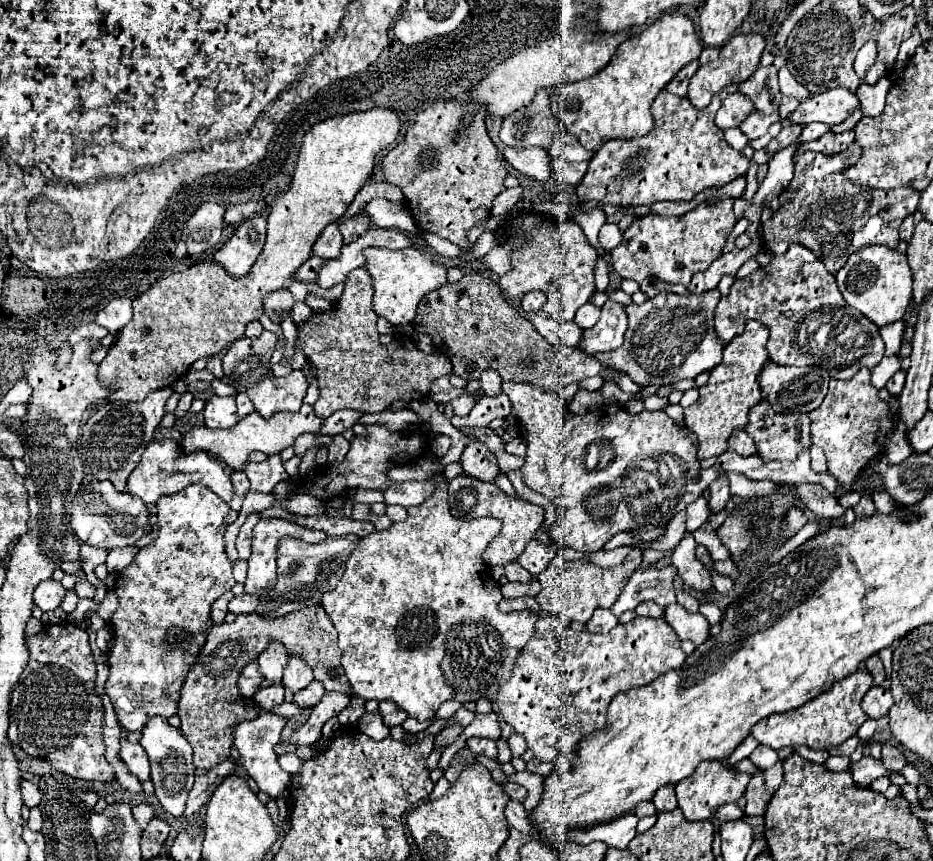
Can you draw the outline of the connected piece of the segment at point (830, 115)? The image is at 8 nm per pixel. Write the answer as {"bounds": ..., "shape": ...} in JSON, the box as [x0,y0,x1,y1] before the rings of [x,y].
{"bounds":[791,87,859,125],"shape":[[[835,87],[825,93],[811,95],[807,101],[803,101],[791,115],[791,123],[807,125],[819,121],[833,125],[845,121],[855,109],[859,109],[857,95],[845,87]]]}

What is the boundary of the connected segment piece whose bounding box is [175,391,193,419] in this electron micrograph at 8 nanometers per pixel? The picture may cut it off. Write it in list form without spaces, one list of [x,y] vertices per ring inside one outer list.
[[[189,391],[183,393],[181,399],[179,399],[179,405],[177,405],[177,409],[175,409],[175,417],[181,419],[181,417],[191,409],[191,403],[193,403],[193,395],[191,395]]]

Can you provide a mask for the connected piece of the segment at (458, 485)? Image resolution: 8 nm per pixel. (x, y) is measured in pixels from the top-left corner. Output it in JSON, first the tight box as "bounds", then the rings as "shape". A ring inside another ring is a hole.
{"bounds":[449,475,545,567],"shape":[[[459,475],[453,481],[449,481],[449,505],[451,505],[451,513],[457,518],[497,517],[503,521],[501,533],[489,543],[489,547],[483,553],[485,563],[491,567],[513,563],[519,557],[519,553],[523,553],[525,545],[535,537],[537,529],[541,527],[541,523],[545,519],[543,507],[521,501],[517,497],[509,497],[497,485],[487,483],[487,481],[479,481],[469,475]]]}

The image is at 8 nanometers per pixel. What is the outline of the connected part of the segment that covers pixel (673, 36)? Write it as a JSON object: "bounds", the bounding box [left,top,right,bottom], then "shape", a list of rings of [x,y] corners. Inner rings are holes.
{"bounds":[551,11,703,151],"shape":[[[673,11],[663,13],[637,37],[627,39],[615,51],[615,57],[593,77],[555,87],[551,91],[551,109],[563,129],[579,139],[585,149],[597,151],[599,145],[615,137],[643,137],[651,131],[651,103],[655,95],[689,61],[699,59],[703,43],[697,37],[689,17]]]}

